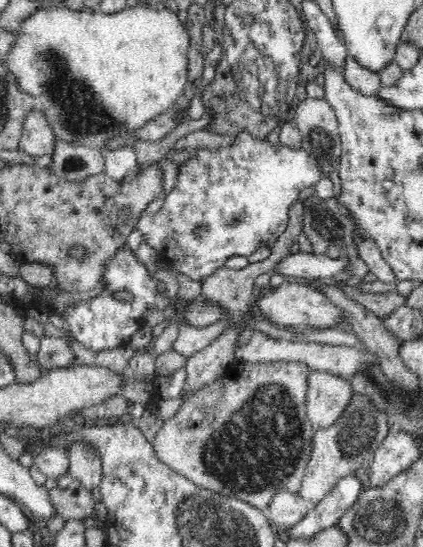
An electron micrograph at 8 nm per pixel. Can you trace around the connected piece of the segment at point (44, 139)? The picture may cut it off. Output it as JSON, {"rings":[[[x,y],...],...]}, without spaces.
{"rings":[[[36,106],[24,119],[18,149],[32,157],[47,155],[54,151],[55,142],[50,122],[43,111]]]}

